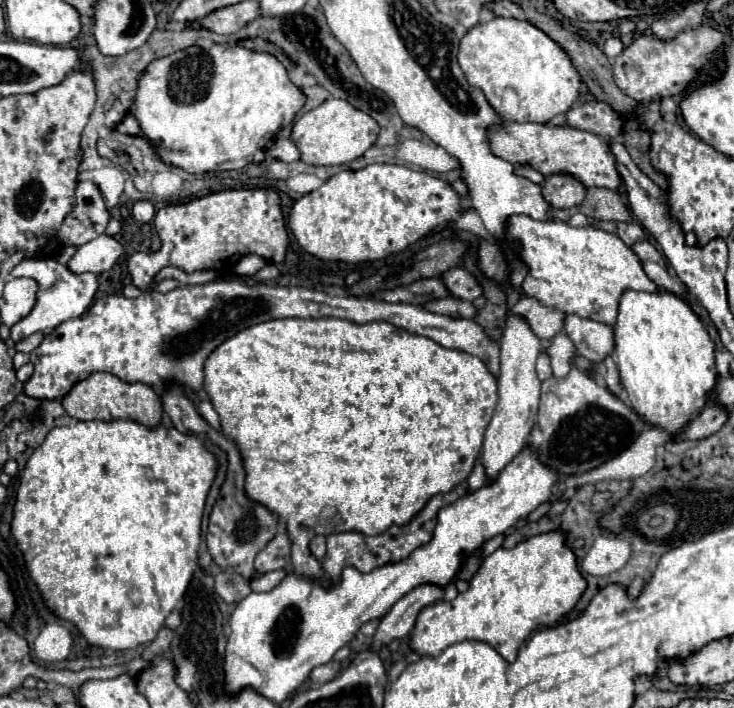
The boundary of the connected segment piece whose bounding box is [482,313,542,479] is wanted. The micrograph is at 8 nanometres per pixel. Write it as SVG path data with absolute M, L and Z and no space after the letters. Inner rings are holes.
M506 315L502 339L500 339L500 377L498 377L498 405L494 409L492 421L486 427L484 433L484 449L482 449L482 463L486 469L486 479L496 479L496 475L522 451L522 447L528 441L528 435L532 433L532 427L536 427L536 407L540 405L540 379L536 375L536 359L542 351L542 341L536 337L536 333L528 327L528 321L522 315Z

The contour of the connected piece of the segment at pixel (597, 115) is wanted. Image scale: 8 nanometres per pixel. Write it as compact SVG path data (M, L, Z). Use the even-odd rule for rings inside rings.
M590 101L570 109L566 113L564 125L580 127L582 131L600 135L604 139L614 139L622 135L620 117L606 103L600 103L600 101Z

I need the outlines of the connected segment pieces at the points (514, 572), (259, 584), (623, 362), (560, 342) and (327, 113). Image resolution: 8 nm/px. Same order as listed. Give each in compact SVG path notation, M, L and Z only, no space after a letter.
M548 531L534 537L528 537L524 543L518 543L514 549L496 549L488 555L478 573L472 577L466 593L460 593L454 601L438 601L436 605L428 605L420 611L420 619L416 619L410 647L420 655L440 655L448 645L460 643L466 639L490 643L506 661L514 661L520 645L536 631L536 627L548 627L560 621L566 613L570 613L586 591L586 579L578 569L574 551L566 545L564 531Z
M284 569L264 573L262 577L252 579L250 587L252 587L252 591L272 591L272 587L276 587L276 583L280 583L280 579L284 579L284 575L288 575L288 571L284 571Z
M624 291L614 337L614 359L622 385L628 391L632 409L642 419L648 419L652 427L660 427L672 437L692 415L700 415L708 403L708 391L718 383L714 343L682 297L668 291Z
M560 331L548 345L548 355L552 361L552 371L554 377L566 377L570 371L570 357L576 355L576 347L572 347L572 341L564 331Z
M330 97L320 107L304 113L292 129L292 141L302 153L302 161L310 165L344 165L364 155L370 149L380 133L380 125L364 111L356 111L344 99Z

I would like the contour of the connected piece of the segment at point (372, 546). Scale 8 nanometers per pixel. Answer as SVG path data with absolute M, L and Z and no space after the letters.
M462 485L454 487L450 493L440 493L440 495L434 495L426 507L408 523L408 525L392 525L388 531L384 531L382 535L376 535L376 537L368 537L368 535L362 535L362 533L334 533L334 535L328 535L326 537L326 545L328 545L328 551L326 551L326 557L320 561L322 563L322 569L326 571L326 577L330 577L332 583L338 583L340 581L340 575L344 571L344 567L356 567L360 573L368 573L372 571L374 567L382 567L382 565L388 565L388 563L398 563L402 559L406 559L414 549L426 545L430 539L432 539L432 533L434 533L434 527L436 527L436 515L442 507L446 507L448 503L454 503L456 499L464 497L466 495L466 489Z

